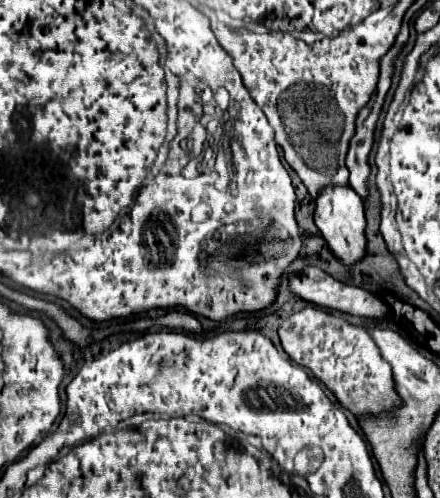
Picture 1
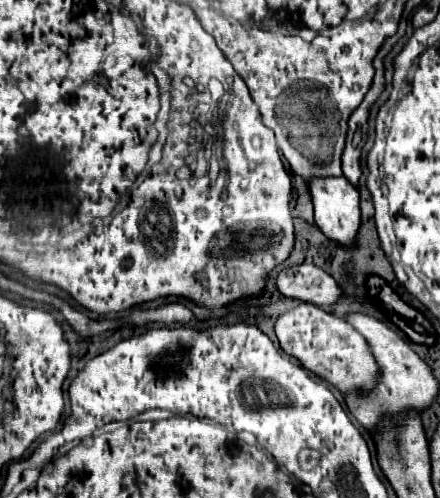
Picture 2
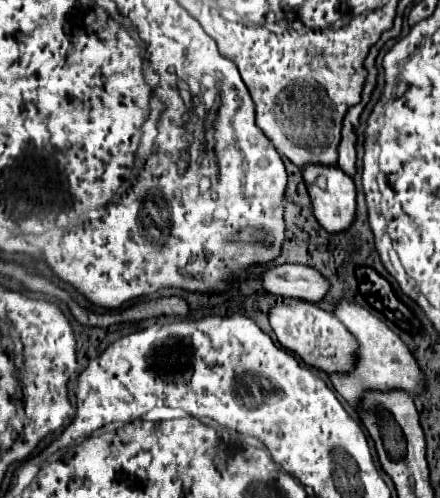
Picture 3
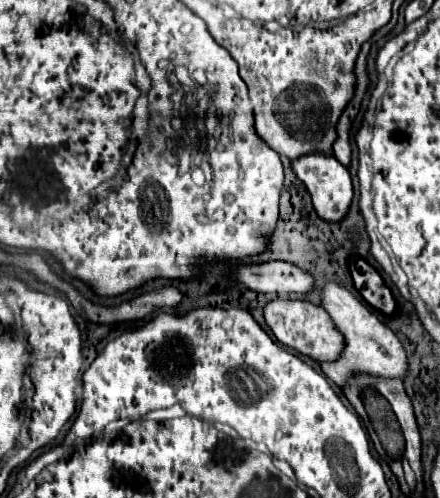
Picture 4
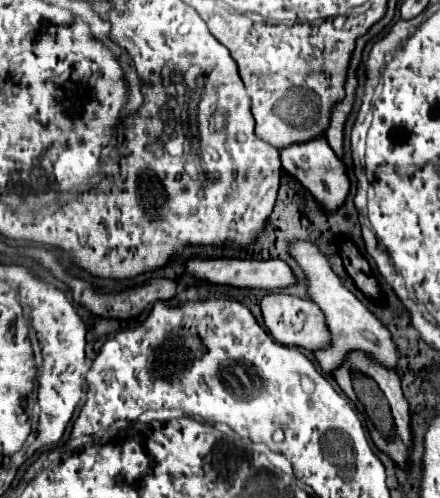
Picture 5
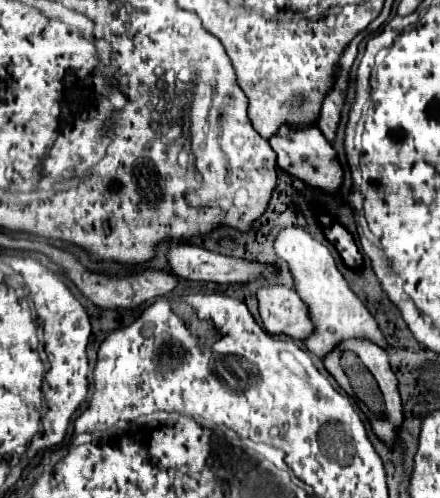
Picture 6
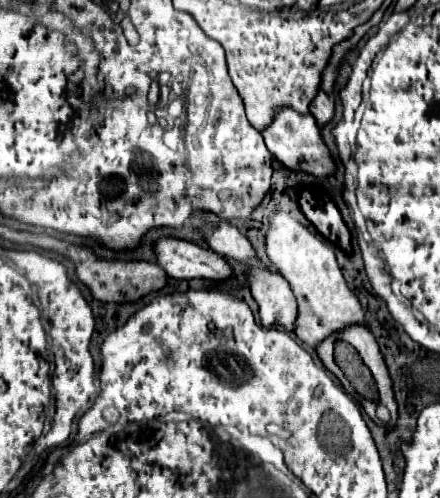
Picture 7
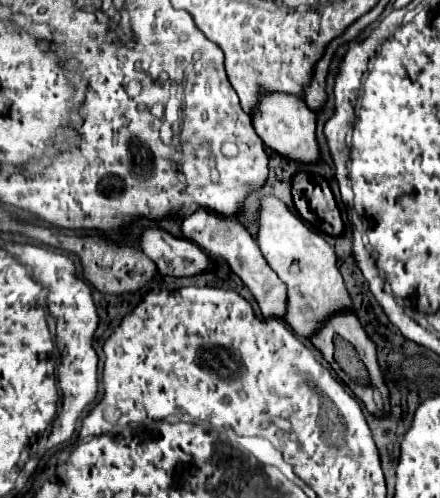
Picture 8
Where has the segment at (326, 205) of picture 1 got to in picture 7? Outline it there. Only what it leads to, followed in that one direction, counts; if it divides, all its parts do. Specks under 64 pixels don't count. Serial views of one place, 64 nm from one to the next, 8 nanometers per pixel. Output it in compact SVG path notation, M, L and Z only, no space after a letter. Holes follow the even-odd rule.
M284 106L280 108L272 122L260 132L268 150L290 170L302 170L302 172L308 172L308 174L314 174L314 176L328 176L334 172L334 162L330 158L330 152L328 148L324 146L322 138L320 138L320 130L316 134L316 118L312 114L300 114L296 112L294 108L290 106Z

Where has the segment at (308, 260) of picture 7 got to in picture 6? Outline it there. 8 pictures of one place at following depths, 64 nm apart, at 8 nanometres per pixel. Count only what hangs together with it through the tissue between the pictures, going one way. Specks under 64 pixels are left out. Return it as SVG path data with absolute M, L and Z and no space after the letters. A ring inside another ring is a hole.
M284 226L274 238L274 252L280 260L286 262L294 278L294 288L298 296L304 300L304 304L308 306L308 318L312 320L314 328L312 328L312 334L304 338L304 346L312 354L316 354L318 358L324 358L330 352L330 348L334 348L338 342L352 336L368 338L382 348L386 346L376 320L370 316L370 312L360 302L360 298L348 288L344 276L336 268L336 262L330 250L324 244L314 240L300 226Z

